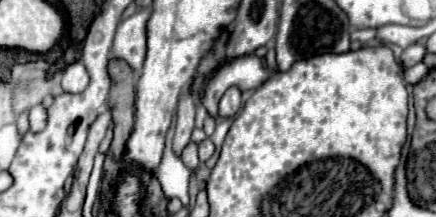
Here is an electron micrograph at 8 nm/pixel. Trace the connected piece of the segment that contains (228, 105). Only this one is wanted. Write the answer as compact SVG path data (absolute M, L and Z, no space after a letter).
M230 86L230 88L224 92L222 100L220 100L220 116L222 116L222 118L234 116L234 114L240 110L240 106L242 106L242 92L240 92L240 88Z

